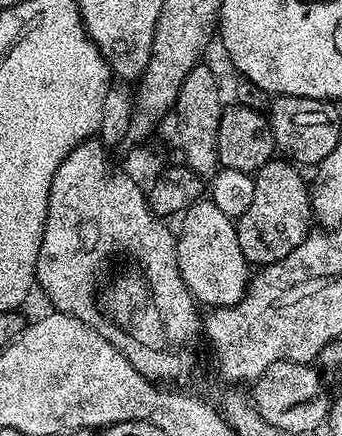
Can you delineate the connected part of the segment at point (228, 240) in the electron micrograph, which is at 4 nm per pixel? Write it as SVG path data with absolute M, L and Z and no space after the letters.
M208 199L197 201L181 214L182 226L176 229L176 259L178 270L188 291L202 307L223 309L240 303L252 276L252 266L240 251L237 224L216 203Z

